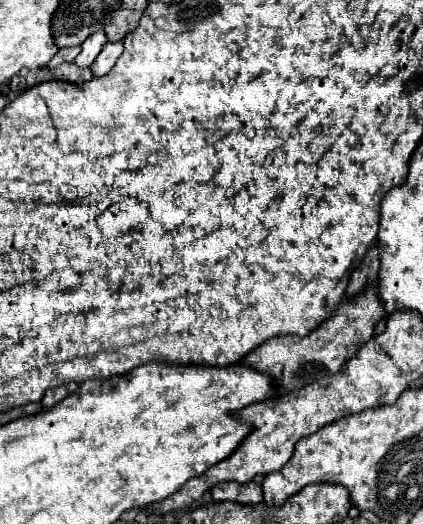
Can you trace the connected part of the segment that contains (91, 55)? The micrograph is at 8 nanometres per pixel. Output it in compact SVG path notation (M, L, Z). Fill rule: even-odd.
M98 31L98 33L90 35L90 37L82 43L82 51L80 51L80 55L74 59L74 63L76 63L78 67L90 67L90 65L94 63L94 59L98 57L98 53L102 51L102 47L104 47L106 41L108 41L108 39L106 39L104 31Z

